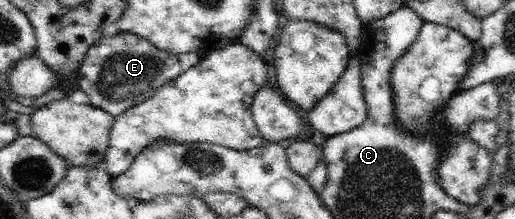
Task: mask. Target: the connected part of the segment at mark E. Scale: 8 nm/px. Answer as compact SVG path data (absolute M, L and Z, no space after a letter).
M132 32L112 37L101 36L87 51L78 70L78 89L90 98L90 105L117 117L132 106L154 96L153 91L170 84L174 78L200 62L198 54L172 54L154 46Z

